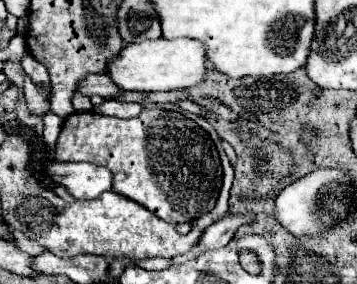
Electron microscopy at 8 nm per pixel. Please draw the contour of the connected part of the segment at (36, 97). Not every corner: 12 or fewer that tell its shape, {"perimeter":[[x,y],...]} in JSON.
{"perimeter":[[24,74],[24,96],[30,114],[48,114],[46,94]]}

